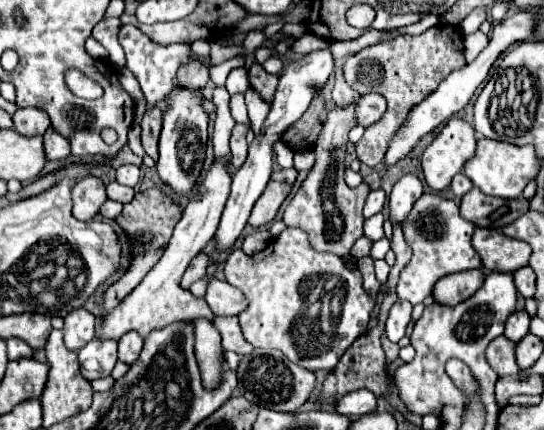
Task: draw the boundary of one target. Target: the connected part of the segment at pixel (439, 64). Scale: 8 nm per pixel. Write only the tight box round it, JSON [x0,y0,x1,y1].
[344,26,466,166]

